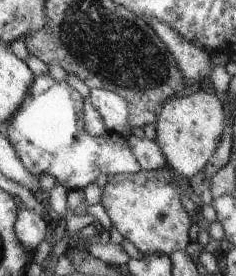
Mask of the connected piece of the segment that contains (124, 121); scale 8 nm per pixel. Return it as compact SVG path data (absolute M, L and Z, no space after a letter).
M91 88L86 101L100 111L106 123L107 132L121 134L127 138L126 133L131 127L128 121L130 110L125 99L122 99L117 93L102 88Z

